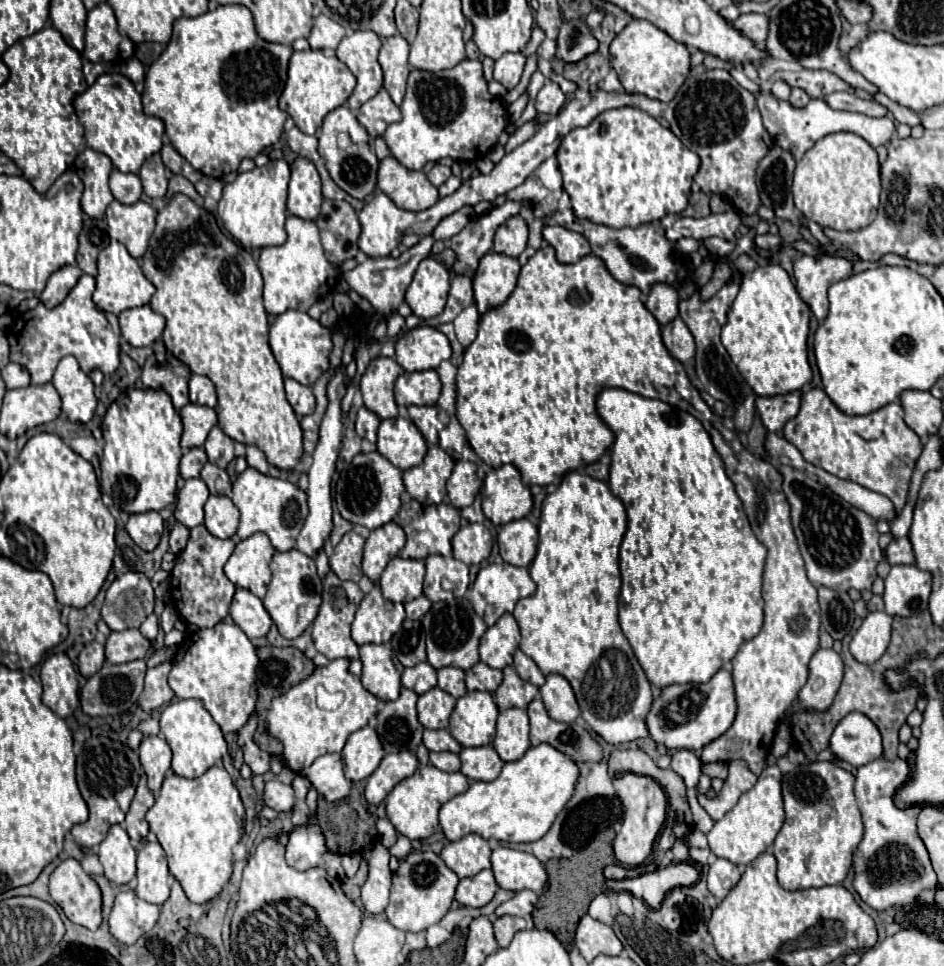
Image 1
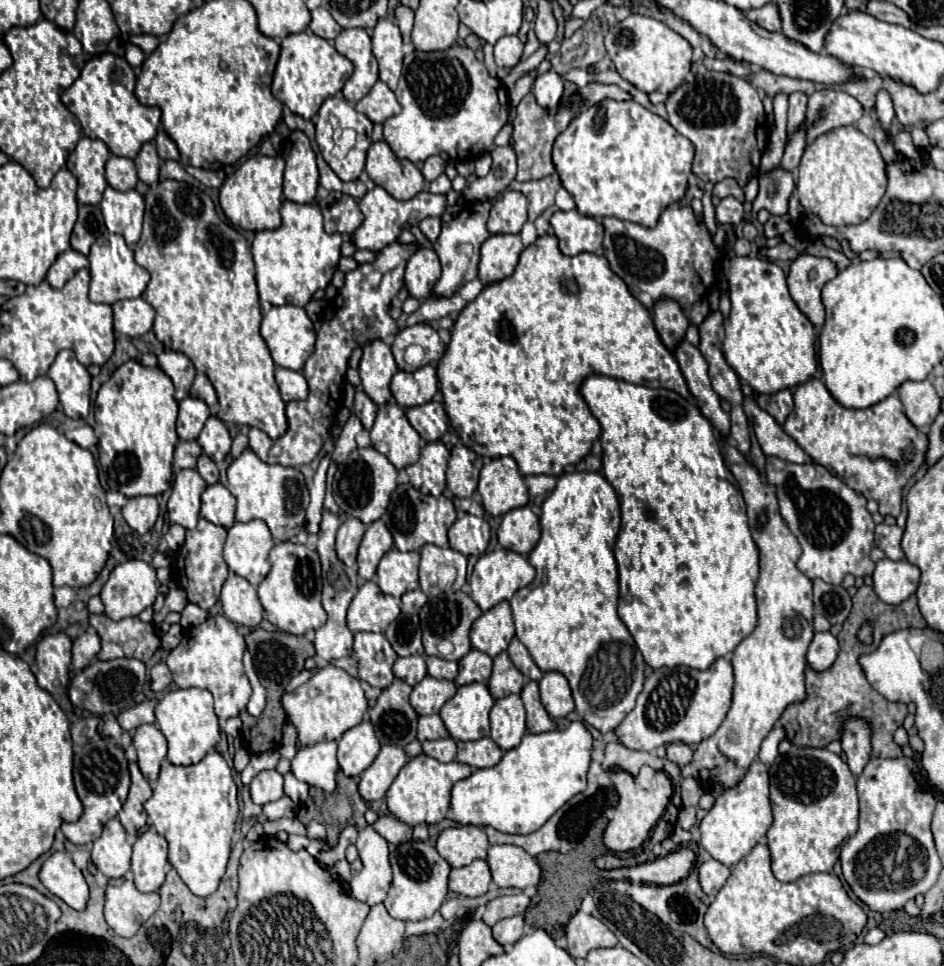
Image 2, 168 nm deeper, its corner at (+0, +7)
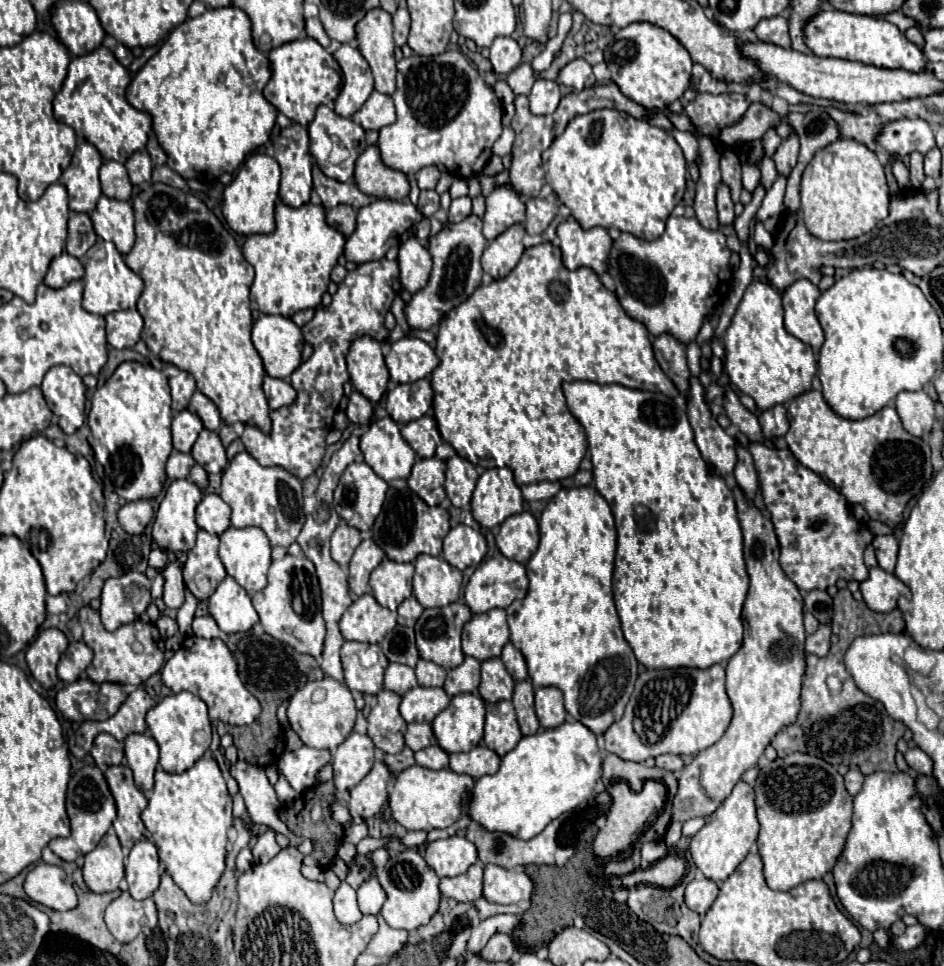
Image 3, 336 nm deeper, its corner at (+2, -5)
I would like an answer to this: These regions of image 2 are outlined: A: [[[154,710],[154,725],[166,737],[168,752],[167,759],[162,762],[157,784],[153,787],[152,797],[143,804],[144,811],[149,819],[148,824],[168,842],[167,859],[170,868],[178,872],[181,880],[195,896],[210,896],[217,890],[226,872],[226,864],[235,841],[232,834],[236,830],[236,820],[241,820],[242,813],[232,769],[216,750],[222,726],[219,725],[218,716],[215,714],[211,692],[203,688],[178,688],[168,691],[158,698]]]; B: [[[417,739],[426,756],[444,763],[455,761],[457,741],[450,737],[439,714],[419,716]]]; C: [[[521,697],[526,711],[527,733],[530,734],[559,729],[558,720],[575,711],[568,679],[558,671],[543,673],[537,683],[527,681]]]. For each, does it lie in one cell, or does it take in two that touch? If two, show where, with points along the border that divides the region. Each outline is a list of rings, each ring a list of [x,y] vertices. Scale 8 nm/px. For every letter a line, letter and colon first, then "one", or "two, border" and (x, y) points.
A: two, border (215, 749), (213, 748), (208, 751), (196, 763), (189, 765), (176, 765), (166, 759)
B: two, border (449, 737), (435, 739), (421, 742)
C: two, border (537, 683), (543, 707), (552, 718), (557, 720)

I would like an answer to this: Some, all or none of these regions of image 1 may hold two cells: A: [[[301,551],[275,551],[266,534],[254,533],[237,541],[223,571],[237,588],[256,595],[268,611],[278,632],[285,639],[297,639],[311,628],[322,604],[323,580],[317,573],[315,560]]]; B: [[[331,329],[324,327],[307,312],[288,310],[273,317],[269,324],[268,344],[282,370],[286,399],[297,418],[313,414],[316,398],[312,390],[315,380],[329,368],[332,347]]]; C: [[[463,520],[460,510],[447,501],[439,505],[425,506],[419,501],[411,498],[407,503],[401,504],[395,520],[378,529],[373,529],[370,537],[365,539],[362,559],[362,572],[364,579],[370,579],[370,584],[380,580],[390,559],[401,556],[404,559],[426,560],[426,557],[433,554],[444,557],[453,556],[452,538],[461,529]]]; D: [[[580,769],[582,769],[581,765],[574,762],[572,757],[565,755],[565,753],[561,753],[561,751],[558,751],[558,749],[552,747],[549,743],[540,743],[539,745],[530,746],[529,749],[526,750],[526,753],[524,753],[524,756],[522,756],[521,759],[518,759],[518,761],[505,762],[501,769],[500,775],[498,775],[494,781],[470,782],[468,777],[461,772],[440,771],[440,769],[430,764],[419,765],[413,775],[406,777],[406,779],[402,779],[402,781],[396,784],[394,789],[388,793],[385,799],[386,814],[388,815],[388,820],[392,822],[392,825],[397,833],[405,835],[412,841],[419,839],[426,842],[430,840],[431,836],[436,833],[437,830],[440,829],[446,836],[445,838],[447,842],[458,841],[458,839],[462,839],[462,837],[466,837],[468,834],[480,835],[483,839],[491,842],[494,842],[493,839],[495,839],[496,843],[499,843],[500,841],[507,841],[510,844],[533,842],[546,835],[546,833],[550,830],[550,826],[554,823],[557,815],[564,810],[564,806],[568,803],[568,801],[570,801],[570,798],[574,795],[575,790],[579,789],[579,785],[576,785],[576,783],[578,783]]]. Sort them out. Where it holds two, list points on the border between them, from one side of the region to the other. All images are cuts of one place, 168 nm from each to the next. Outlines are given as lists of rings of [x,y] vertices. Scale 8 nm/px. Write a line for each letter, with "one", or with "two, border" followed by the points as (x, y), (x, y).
A: two, border (275, 551), (269, 560), (270, 578), (262, 599)
B: two, border (283, 378), (289, 376), (311, 387)
C: two, border (393, 521), (403, 530), (405, 535), (405, 542), (399, 555)
D: two, border (471, 782), (464, 792), (450, 798), (439, 809), (438, 825), (440, 828)

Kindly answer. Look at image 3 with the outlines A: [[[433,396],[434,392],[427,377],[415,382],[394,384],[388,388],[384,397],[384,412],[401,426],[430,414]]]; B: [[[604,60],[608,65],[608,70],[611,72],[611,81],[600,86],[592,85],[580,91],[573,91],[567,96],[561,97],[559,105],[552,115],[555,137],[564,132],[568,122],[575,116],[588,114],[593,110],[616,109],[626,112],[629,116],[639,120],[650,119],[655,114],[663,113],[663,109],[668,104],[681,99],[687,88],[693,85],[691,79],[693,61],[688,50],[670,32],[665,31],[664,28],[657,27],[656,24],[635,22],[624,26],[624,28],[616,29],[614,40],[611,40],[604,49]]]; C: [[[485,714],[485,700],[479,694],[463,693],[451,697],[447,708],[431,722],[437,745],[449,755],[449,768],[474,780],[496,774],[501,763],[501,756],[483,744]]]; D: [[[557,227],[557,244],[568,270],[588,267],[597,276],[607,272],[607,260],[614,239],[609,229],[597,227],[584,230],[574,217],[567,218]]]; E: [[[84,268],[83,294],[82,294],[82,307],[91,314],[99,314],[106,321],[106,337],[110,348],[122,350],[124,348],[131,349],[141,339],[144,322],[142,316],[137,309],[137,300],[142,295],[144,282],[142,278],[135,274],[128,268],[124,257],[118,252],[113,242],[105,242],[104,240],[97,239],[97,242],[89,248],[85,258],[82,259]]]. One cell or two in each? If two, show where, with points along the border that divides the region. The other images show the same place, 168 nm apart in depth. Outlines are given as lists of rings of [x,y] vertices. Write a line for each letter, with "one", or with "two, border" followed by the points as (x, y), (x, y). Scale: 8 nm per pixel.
A: one
B: two, border (610, 81), (637, 103), (649, 108), (662, 109)
C: two, border (482, 743), (479, 742), (467, 751), (454, 752), (449, 755)
D: one
E: two, border (136, 309), (119, 309), (102, 316)

